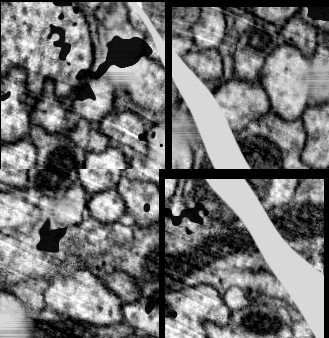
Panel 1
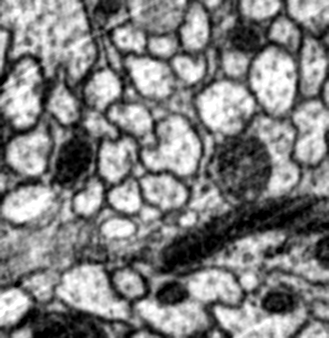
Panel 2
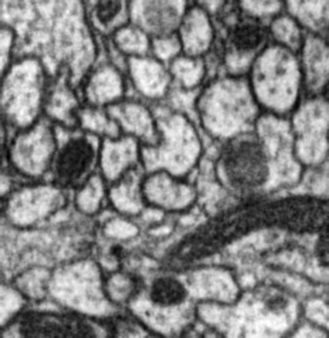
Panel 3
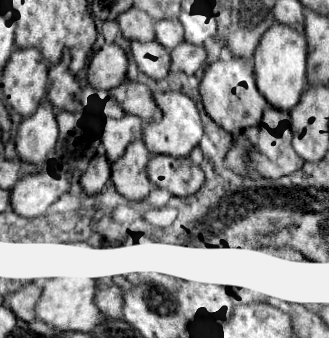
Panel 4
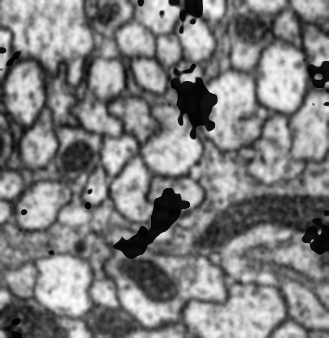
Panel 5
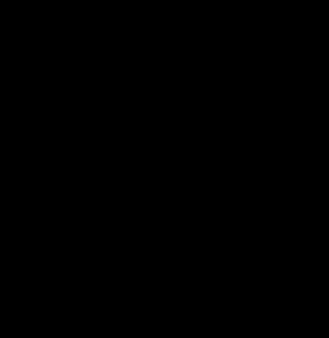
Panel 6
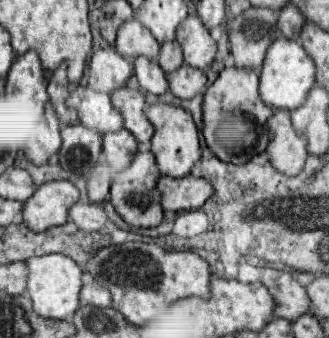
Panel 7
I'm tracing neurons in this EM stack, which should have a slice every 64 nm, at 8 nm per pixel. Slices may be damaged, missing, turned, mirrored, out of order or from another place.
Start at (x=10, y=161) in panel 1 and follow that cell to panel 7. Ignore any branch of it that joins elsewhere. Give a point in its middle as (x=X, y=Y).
(x=43, y=140)

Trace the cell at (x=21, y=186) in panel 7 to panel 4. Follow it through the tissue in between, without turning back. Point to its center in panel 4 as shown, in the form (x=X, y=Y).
(x=4, y=173)

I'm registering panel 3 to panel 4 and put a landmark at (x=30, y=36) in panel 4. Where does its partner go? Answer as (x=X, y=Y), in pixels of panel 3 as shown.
(x=29, y=47)

